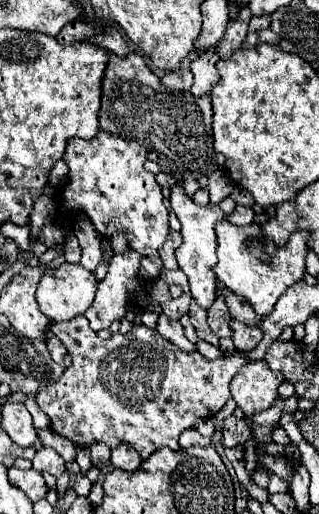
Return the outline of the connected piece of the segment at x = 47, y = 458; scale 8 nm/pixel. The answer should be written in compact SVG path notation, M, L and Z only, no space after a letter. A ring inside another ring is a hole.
M41 449L33 457L33 469L39 473L47 471L47 473L59 477L65 471L65 461L53 449Z

